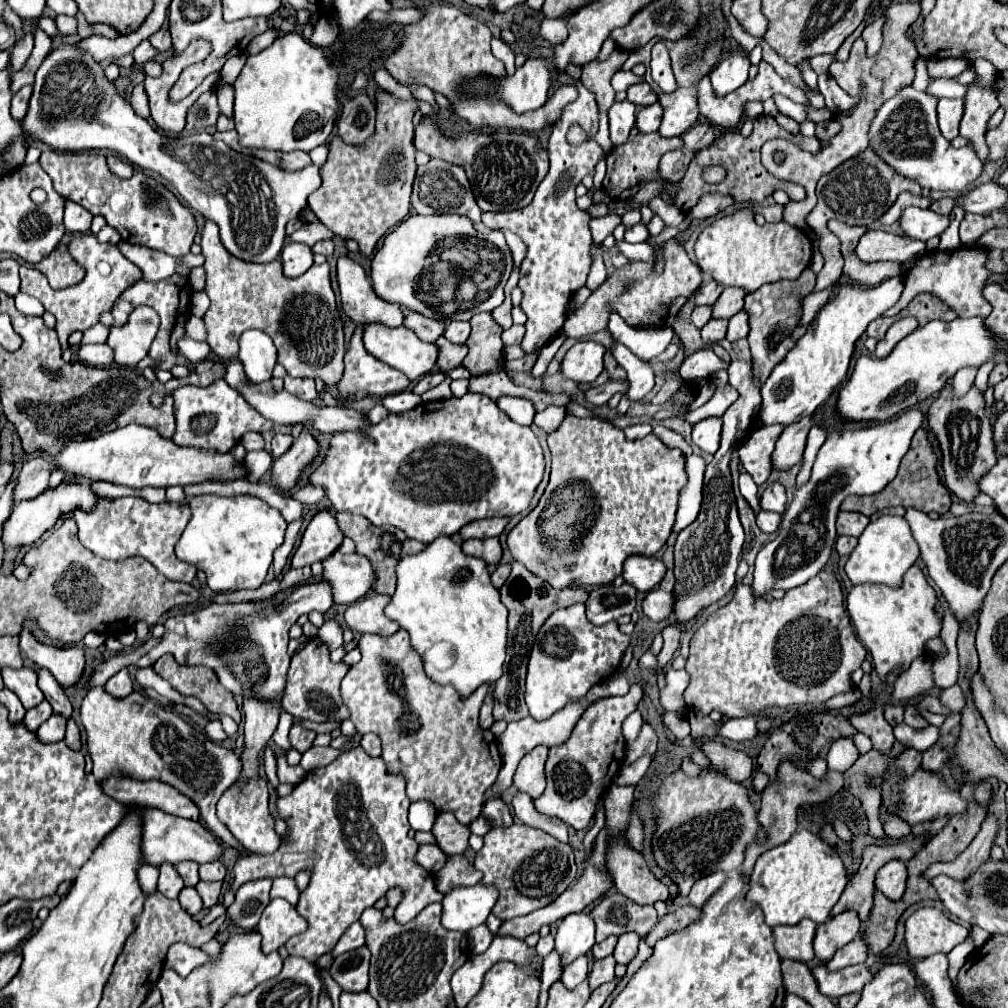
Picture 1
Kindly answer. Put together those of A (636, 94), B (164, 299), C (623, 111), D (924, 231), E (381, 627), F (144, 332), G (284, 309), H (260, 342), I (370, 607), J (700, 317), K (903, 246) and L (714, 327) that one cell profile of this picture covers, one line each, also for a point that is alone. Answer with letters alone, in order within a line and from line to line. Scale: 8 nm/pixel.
A
B
C
D
E I
F
G
H
J
K
L

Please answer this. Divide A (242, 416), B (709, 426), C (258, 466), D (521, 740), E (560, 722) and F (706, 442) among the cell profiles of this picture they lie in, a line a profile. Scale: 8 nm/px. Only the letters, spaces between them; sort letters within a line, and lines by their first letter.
A
B F
C
D E

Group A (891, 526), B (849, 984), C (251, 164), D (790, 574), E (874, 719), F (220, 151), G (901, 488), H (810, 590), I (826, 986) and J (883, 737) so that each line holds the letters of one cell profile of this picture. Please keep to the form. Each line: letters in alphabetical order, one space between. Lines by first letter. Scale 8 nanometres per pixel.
A
B I
C F
D
E J
G
H

